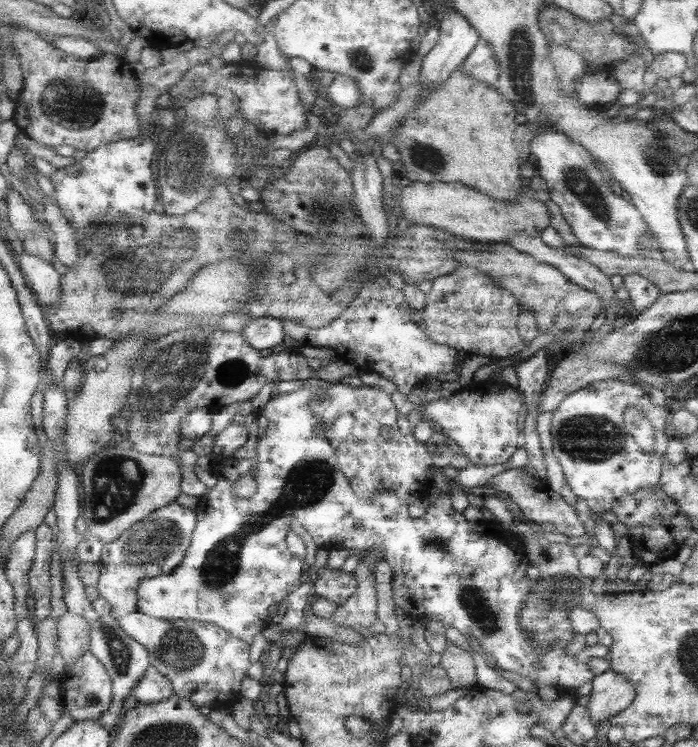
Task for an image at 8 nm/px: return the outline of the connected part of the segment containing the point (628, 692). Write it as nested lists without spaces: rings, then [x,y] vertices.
[[[608,669],[592,680],[588,713],[594,725],[604,725],[634,701],[636,690],[624,676]]]

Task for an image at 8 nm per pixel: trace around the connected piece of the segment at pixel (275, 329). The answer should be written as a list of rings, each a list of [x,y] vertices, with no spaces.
[[[274,317],[257,318],[253,320],[240,334],[248,338],[248,342],[257,350],[273,349],[289,340],[286,330],[290,324]]]

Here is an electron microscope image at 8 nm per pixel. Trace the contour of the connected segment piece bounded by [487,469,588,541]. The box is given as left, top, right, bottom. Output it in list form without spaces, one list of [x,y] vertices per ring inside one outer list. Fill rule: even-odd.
[[[518,469],[505,470],[495,477],[488,479],[487,486],[508,495],[511,499],[512,507],[518,513],[519,521],[530,520],[530,522],[538,524],[540,530],[564,534],[564,536],[569,536],[575,541],[588,538],[584,525],[578,517],[576,507],[568,505],[564,499],[552,500],[552,496],[540,492],[538,490],[540,483],[536,478],[530,476],[528,472],[521,472]],[[556,518],[558,518],[558,526],[556,526]]]

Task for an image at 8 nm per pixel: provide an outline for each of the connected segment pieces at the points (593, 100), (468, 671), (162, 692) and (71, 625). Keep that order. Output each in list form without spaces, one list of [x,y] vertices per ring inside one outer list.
[[[610,72],[585,74],[579,79],[579,81],[577,81],[577,86],[575,86],[575,89],[577,99],[582,104],[598,104],[600,107],[605,107],[608,102],[616,101],[618,95],[621,92],[621,88],[618,86],[618,82],[616,82],[616,79],[611,75]]]
[[[449,642],[441,654],[439,666],[447,672],[452,688],[471,688],[477,683],[474,659],[470,652]]]
[[[154,665],[148,668],[140,682],[142,684],[134,688],[134,696],[140,703],[158,704],[176,695],[173,681],[163,676]]]
[[[66,612],[59,617],[59,650],[66,664],[74,664],[90,651],[91,624],[85,616]]]

